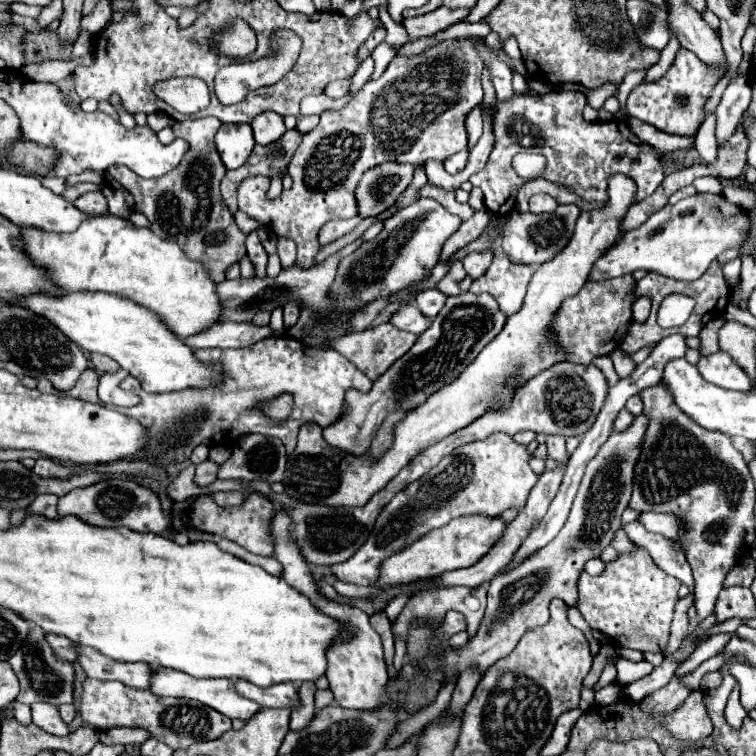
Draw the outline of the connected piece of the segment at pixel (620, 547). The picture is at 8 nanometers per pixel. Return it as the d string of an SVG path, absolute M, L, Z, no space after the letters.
M620 528L616 532L616 535L614 535L614 539L612 539L612 547L614 547L616 551L630 551L632 543L628 541L628 537L626 537L626 533L623 528Z

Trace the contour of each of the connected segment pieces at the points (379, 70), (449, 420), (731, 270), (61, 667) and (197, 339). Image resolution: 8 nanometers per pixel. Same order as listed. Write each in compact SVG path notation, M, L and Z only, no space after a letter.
M380 43L374 51L372 51L372 57L374 57L374 63L376 63L376 67L374 67L374 73L372 73L372 77L370 79L376 79L376 77L380 77L382 73L384 73L384 69L386 69L386 65L392 61L392 57L396 55L396 49L392 49L392 47L388 47L386 43Z
M616 173L616 175L608 177L608 199L604 201L604 207L592 209L592 211L580 211L580 217L578 217L576 227L574 227L574 235L568 241L568 245L554 259L550 259L548 263L542 263L536 269L532 281L528 283L528 293L526 293L522 309L506 321L504 329L482 349L482 353L476 357L476 361L472 361L472 365L468 365L468 369L464 369L462 377L458 377L452 385L448 385L448 389L440 389L440 393L434 393L432 397L428 397L428 401L424 405L420 405L420 409L414 409L414 413L408 413L398 425L394 425L396 431L394 431L392 445L382 453L382 457L372 459L368 453L352 455L352 453L338 451L336 447L330 447L326 443L326 439L322 437L320 425L304 423L300 427L300 433L298 433L298 445L296 445L294 453L288 457L288 465L286 465L286 473L284 473L284 481L282 481L286 485L286 493L292 495L294 499L302 501L302 503L348 505L348 507L364 505L394 475L398 475L398 471L402 467L406 467L418 453L422 453L430 445L438 443L440 439L448 437L450 433L466 427L476 417L480 417L480 413L484 413L484 409L488 409L488 407L498 409L500 405L506 405L508 397L512 397L516 387L524 385L524 381L528 381L530 377L540 373L540 369L546 369L546 367L554 365L556 361L564 361L564 357L556 357L556 353L548 353L548 349L544 349L544 345L548 345L548 341L542 341L542 337L544 337L544 333L548 333L548 321L552 321L552 313L556 313L556 307L560 307L564 297L580 291L580 287L588 281L592 263L602 257L602 251L606 251L612 241L618 239L620 221L624 219L624 215L632 207L634 197L636 197L636 183L628 175Z
M736 257L736 259L732 259L732 261L728 261L724 267L722 267L722 271L724 271L724 279L726 279L726 283L730 285L730 287L734 287L738 281L740 281L740 257Z
M32 627L32 633L28 635L28 641L18 649L18 653L10 659L10 665L20 681L20 695L16 697L16 703L50 703L50 705L62 705L72 701L72 683L74 683L74 669L70 663L60 661L54 657L52 649L48 649L48 643L44 639L44 631Z
M216 323L210 329L204 329L200 333L194 333L190 337L184 337L182 343L190 349L198 347L244 347L250 343L256 343L260 339L272 337L274 333L270 327L256 327L252 323Z

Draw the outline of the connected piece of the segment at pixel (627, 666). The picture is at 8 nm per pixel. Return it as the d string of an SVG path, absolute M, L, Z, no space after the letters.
M618 659L616 669L618 669L618 681L620 681L620 687L626 687L626 685L630 685L630 683L642 679L644 675L648 675L654 667L652 667L648 661L632 663L632 661L628 661L628 659Z

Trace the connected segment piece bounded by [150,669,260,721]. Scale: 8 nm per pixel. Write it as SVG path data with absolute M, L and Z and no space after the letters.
M156 669L152 671L150 675L150 691L158 697L184 697L184 699L194 699L194 701L200 701L216 711L220 711L222 715L230 717L230 719L244 719L248 721L256 711L260 711L260 705L256 705L254 701L248 701L244 697L240 697L236 691L234 691L234 685L232 685L232 679L198 679L198 677L192 677L188 673L182 673L182 671L174 671L174 669Z

